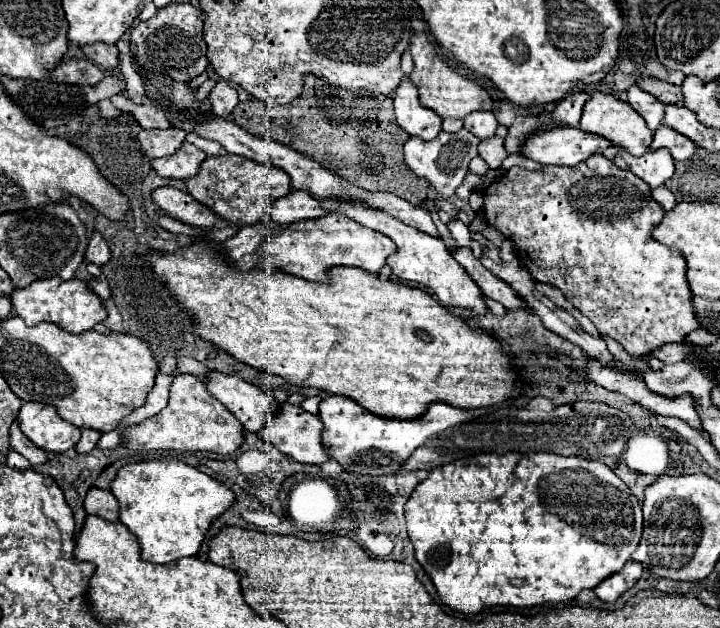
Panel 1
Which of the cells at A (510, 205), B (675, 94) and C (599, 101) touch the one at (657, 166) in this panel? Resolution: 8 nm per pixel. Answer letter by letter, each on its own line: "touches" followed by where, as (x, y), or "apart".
A: touches (632, 173)
B: apart
C: touches (632, 153)

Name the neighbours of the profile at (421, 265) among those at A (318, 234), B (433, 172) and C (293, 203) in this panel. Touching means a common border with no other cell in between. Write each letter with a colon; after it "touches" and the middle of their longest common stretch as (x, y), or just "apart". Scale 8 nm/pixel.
A: touches (369, 228)
B: apart
C: touches (321, 206)

